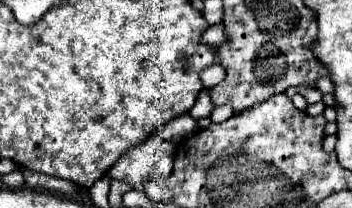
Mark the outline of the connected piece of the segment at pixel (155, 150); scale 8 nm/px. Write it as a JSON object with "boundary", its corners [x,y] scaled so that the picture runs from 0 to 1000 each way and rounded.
{"boundary":[[[429,654],[395,702],[372,712],[338,788],[310,817],[315,856],[361,875],[372,904],[401,913],[418,865],[480,856],[491,817],[491,760],[480,683],[457,654]]]}

